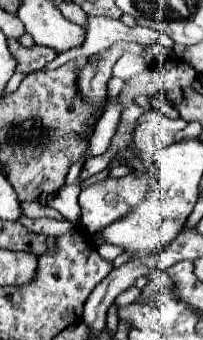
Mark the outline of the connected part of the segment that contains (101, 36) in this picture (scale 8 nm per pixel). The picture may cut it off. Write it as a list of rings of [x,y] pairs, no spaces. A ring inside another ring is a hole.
[[[87,16],[87,38],[85,38],[85,44],[58,55],[43,68],[43,71],[55,69],[75,59],[77,59],[78,69],[81,69],[93,54],[105,52],[117,42],[137,42],[137,44],[161,42],[165,46],[173,46],[173,42],[165,34],[161,34],[161,32],[157,32],[153,28],[143,28],[143,26],[129,28],[129,26],[125,26],[123,22],[119,22],[115,18]]]

